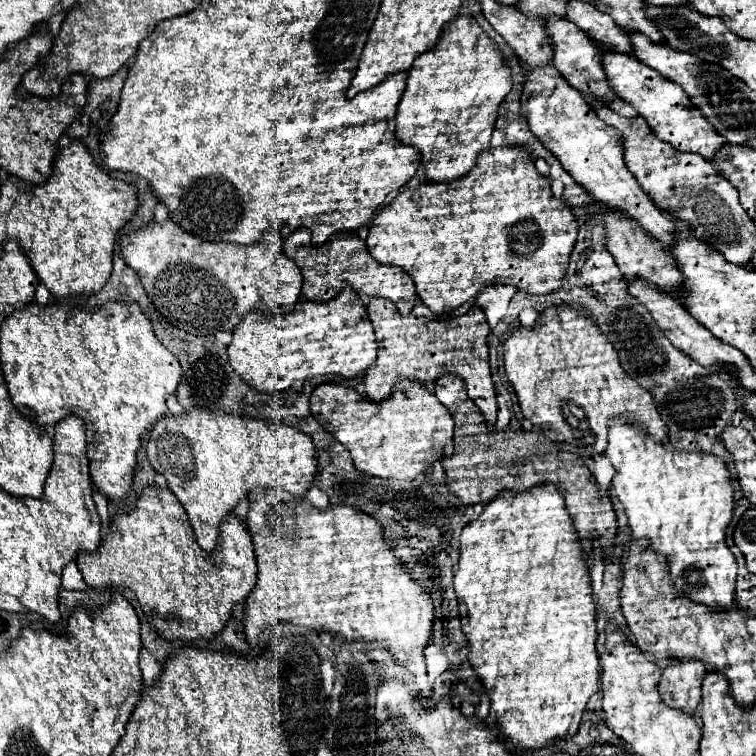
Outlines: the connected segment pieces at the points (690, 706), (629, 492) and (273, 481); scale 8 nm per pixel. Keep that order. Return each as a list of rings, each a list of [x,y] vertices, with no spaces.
[[[670,657],[662,671],[660,693],[670,707],[680,711],[692,711],[698,707],[702,699],[702,681],[706,675],[706,667],[696,659],[676,659]]]
[[[626,419],[608,423],[606,455],[616,469],[612,491],[626,509],[632,537],[648,537],[652,551],[668,557],[672,581],[684,597],[730,609],[738,567],[726,545],[726,529],[734,513],[732,475],[726,461],[704,451],[674,451]]]
[[[204,407],[190,409],[184,415],[166,415],[158,423],[154,423],[148,443],[146,443],[146,457],[150,465],[166,477],[168,489],[178,497],[190,525],[194,529],[196,541],[202,549],[212,551],[218,539],[218,525],[224,515],[232,513],[236,503],[248,495],[256,487],[282,487],[292,495],[304,497],[308,487],[316,479],[316,459],[314,459],[314,443],[312,437],[304,431],[298,431],[280,421],[262,421],[254,417],[240,417],[240,415],[224,415],[218,411],[208,411]]]

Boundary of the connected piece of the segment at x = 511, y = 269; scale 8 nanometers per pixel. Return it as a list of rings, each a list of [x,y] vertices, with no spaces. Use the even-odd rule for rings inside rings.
[[[503,144],[480,153],[476,165],[460,179],[446,185],[422,183],[414,191],[402,191],[390,205],[370,223],[366,239],[368,251],[384,265],[396,265],[408,271],[416,283],[422,303],[436,315],[458,309],[476,297],[484,287],[494,283],[512,283],[520,291],[540,295],[558,289],[556,281],[564,279],[568,259],[576,241],[568,241],[566,223],[562,223],[562,209],[566,207],[552,199],[550,179],[536,171],[534,159],[517,145]],[[560,211],[560,225],[554,217]]]

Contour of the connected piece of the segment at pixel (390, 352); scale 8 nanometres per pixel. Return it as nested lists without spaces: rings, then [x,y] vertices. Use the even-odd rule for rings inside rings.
[[[372,297],[368,303],[368,315],[376,331],[378,359],[366,369],[364,385],[370,401],[384,401],[398,379],[418,379],[422,383],[436,381],[442,373],[456,373],[468,385],[468,395],[486,417],[488,427],[496,423],[496,389],[488,365],[488,333],[490,327],[484,319],[484,311],[474,304],[464,315],[450,321],[418,319],[414,315],[402,317],[392,301]],[[452,331],[452,333],[450,333]]]

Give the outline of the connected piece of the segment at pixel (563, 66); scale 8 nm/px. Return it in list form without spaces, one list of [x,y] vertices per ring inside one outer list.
[[[548,17],[546,25],[548,25],[548,35],[552,37],[552,43],[554,43],[554,61],[552,61],[552,65],[560,71],[560,75],[572,87],[576,87],[582,95],[598,99],[600,103],[608,105],[618,115],[622,115],[622,117],[638,117],[636,109],[630,103],[624,103],[616,95],[616,91],[610,87],[610,83],[606,79],[606,73],[604,73],[604,67],[602,67],[602,51],[604,49],[600,45],[592,43],[592,39],[588,35],[584,35],[584,31],[580,31],[580,27],[576,27],[568,19]]]

